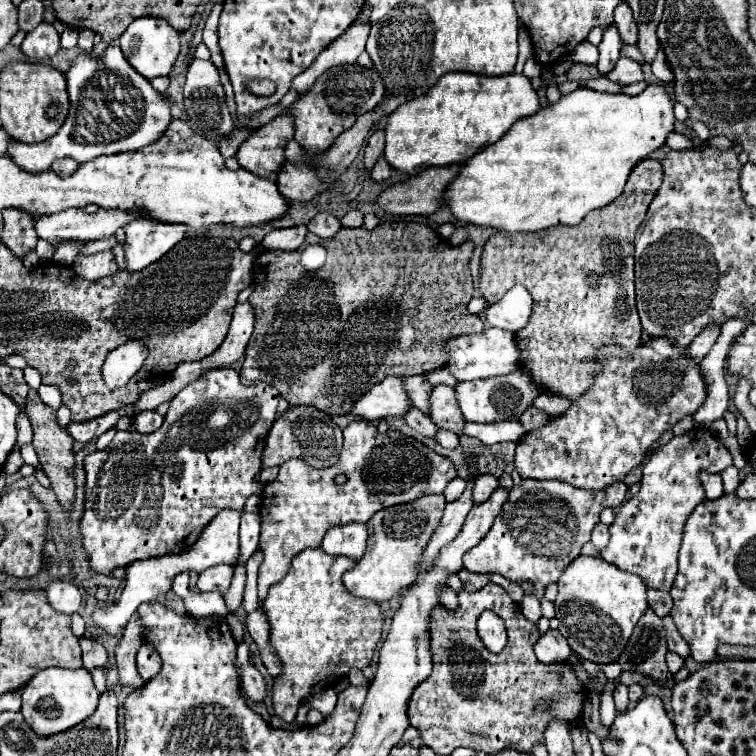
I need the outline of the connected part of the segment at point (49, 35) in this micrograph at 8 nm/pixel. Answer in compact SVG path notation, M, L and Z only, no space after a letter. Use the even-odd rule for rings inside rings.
M42 22L32 32L28 32L22 42L22 52L34 60L48 60L58 52L58 48L60 48L60 34L48 22Z

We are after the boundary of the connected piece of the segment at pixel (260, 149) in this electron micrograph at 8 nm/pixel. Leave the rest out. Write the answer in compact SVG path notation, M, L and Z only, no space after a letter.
M284 112L258 128L236 152L236 160L242 168L264 178L270 172L278 172L284 166L284 146L294 138L292 114Z

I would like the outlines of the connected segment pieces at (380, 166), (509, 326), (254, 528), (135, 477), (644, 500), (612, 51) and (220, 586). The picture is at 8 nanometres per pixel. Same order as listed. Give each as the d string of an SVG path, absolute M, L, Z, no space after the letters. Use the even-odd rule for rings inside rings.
M380 156L376 162L376 168L372 168L372 178L374 180L386 180L388 176L390 176L390 166L388 166L386 158Z
M514 286L500 302L484 310L484 322L488 326L516 332L526 326L532 312L532 298L522 286Z
M244 514L240 524L240 562L246 562L258 548L258 536L260 536L260 516Z
M216 368L216 376L212 378L212 370L208 370L206 374L202 374L196 382L188 384L182 392L176 394L176 398L170 400L170 408L168 414L164 416L164 424L152 432L152 434L140 434L140 432L124 432L118 430L114 440L110 442L110 446L106 450L94 450L84 458L84 472L86 472L86 486L84 486L84 512L80 518L80 534L82 534L82 546L84 552L88 556L90 568L98 574L110 574L114 568L122 566L126 568L128 564L136 562L136 560L148 560L148 558L158 558L158 556L166 556L166 554L176 554L176 552L184 552L188 550L188 546L192 546L196 542L196 538L200 536L200 532L204 530L204 526L222 510L222 508L242 508L246 498L250 494L260 492L260 484L258 484L258 474L262 470L262 450L264 450L264 442L266 442L266 434L276 418L276 406L278 406L278 390L272 388L266 382L258 382L258 384L242 384L240 376L234 368Z
M698 426L682 436L674 436L670 442L660 446L644 466L640 492L618 510L610 524L610 542L600 556L620 570L638 574L646 586L670 590L678 570L678 548L684 522L696 502L706 498L702 494L700 472L718 474L730 464L733 464L733 458L728 448L710 434L708 428Z
M612 22L612 24L608 24L608 26L604 28L604 38L602 38L600 46L598 46L598 50L600 50L600 60L598 60L596 66L598 66L598 70L600 70L602 76L604 76L608 70L614 68L616 60L620 58L620 48L622 48L622 38L620 38L620 32L616 30L616 24Z
M224 564L222 566L212 566L204 572L200 572L196 586L198 586L200 592L220 592L224 596L230 588L232 574L234 574L232 566L224 566Z

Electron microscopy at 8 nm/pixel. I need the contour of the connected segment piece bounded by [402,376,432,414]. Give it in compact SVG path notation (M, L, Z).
M402 376L404 378L404 390L408 390L408 396L420 408L424 414L428 414L428 394L430 386L424 382L424 376Z

